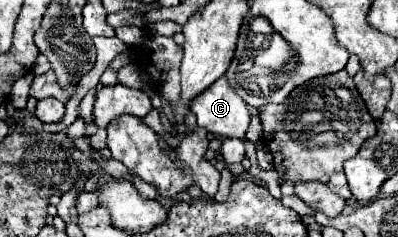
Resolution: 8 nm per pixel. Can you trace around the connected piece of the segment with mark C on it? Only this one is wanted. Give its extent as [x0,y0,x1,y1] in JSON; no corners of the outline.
[191,77,251,137]

